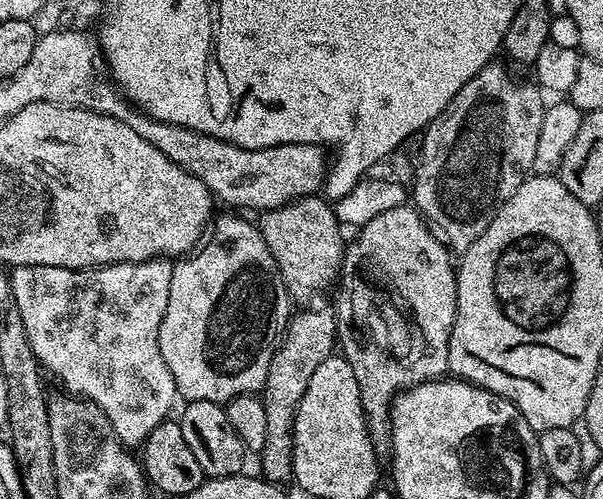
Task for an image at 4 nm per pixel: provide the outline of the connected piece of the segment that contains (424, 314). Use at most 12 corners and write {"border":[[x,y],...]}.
{"border":[[413,204],[345,246],[337,344],[374,451],[447,372],[458,278]]}

